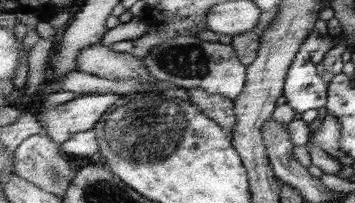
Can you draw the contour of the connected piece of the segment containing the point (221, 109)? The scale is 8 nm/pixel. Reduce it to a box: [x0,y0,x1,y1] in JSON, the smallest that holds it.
[186,87,237,135]

